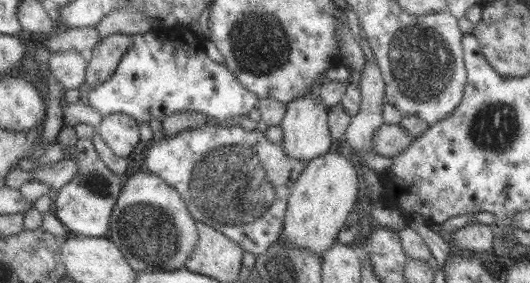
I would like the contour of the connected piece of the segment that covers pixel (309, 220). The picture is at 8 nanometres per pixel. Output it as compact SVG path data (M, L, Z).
M332 150L310 159L293 186L280 233L281 240L322 256L336 243L340 231L353 219L351 211L357 203L358 185L357 169L351 160L337 151Z

